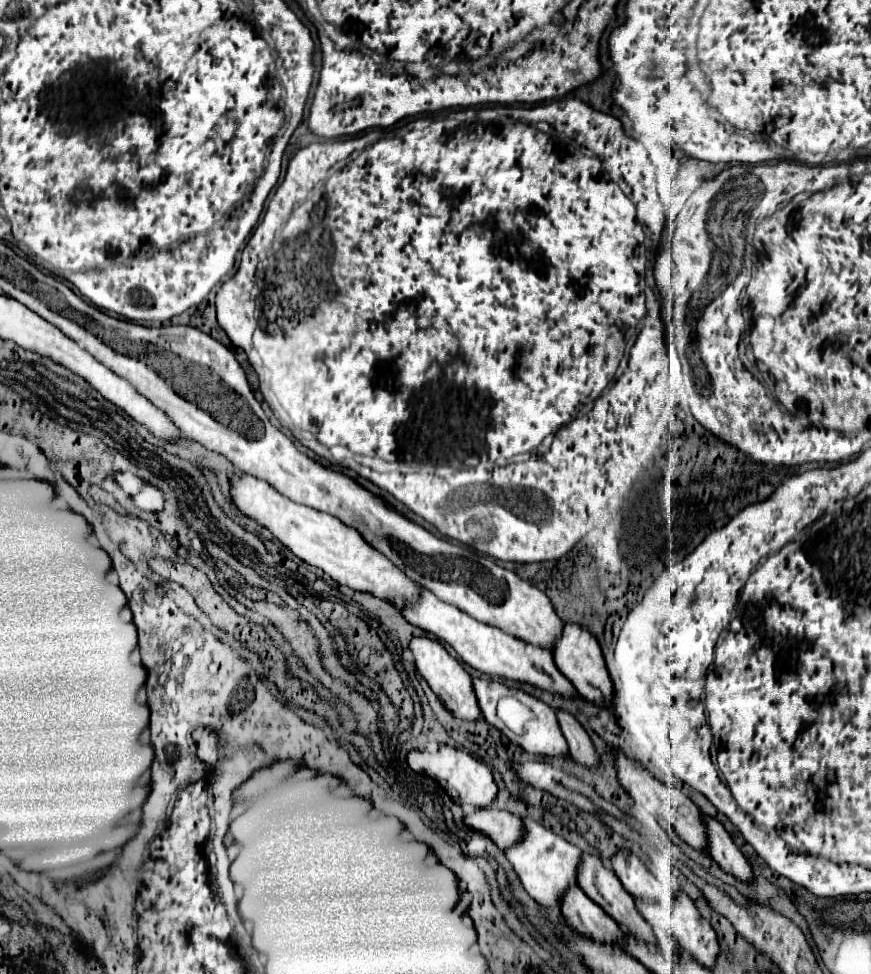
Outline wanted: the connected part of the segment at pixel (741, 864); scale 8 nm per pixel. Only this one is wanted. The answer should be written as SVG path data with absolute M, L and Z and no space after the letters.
M704 816L704 818L706 818L706 826L708 826L710 856L718 862L718 866L724 872L732 874L740 882L750 884L754 880L752 866L746 862L742 852L736 848L736 844L732 842L732 838L724 830L724 826L720 822L716 822L714 818L708 818L708 816Z

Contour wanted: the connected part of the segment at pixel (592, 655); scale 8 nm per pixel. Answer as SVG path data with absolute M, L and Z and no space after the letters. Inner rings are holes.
M566 624L562 638L554 644L554 662L560 668L560 672L574 684L574 688L578 690L578 694L588 700L594 706L600 708L608 708L612 706L612 698L614 698L614 684L612 678L608 674L608 668L604 664L604 656L602 650L596 642L596 638L580 624Z

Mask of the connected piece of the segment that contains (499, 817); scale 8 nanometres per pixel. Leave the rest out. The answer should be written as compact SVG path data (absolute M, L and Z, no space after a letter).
M482 808L466 816L466 824L488 836L500 850L506 850L516 842L516 838L520 838L520 830L524 830L520 822L522 818L496 808Z

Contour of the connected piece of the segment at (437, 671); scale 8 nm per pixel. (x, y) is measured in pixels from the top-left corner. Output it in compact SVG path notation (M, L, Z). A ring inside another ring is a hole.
M414 638L410 642L410 650L414 654L416 660L416 668L418 672L426 678L428 686L432 688L432 692L438 696L438 700L442 702L442 706L450 712L456 714L456 718L460 720L480 720L480 706L476 702L476 694L474 694L474 686L472 686L472 678L470 674L458 664L456 658L452 658L442 644L428 640L428 638Z

